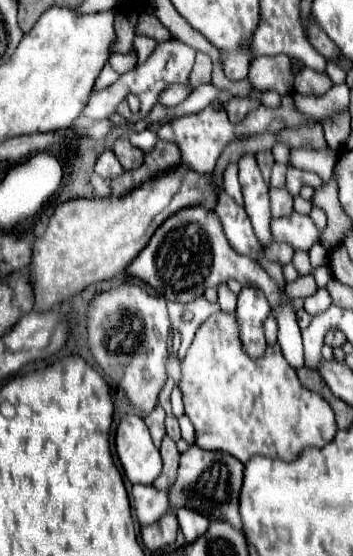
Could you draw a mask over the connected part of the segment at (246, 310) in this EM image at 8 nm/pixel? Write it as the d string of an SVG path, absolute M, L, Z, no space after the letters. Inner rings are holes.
M244 287L238 293L238 307L236 317L240 325L240 339L244 345L244 351L250 357L262 357L266 351L266 339L264 339L264 319L270 315L270 305L266 295L260 289Z

